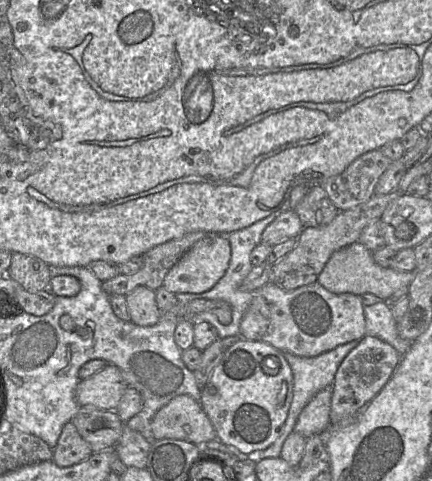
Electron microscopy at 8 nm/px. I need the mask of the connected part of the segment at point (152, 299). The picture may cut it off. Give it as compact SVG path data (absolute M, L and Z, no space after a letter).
M139 286L126 295L130 321L138 326L153 326L161 319L155 291Z

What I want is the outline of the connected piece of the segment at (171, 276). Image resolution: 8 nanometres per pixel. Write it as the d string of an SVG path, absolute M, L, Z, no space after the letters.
M225 235L208 236L196 242L169 270L162 286L169 292L202 293L213 288L224 276L231 258L231 246Z

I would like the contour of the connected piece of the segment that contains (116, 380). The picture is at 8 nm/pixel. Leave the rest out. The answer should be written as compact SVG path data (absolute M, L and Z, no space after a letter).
M108 364L91 377L80 380L75 398L80 407L93 406L101 410L116 410L128 388L121 370Z

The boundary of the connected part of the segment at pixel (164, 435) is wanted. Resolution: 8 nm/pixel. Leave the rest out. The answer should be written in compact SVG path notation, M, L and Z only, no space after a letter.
M189 395L174 397L151 422L152 441L184 440L203 446L217 439L216 430L200 402Z

